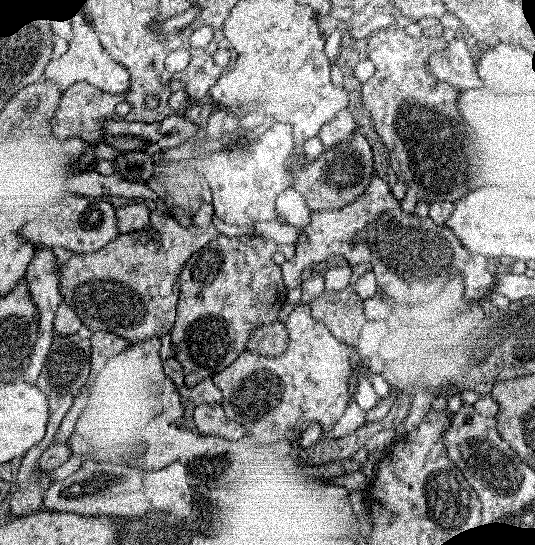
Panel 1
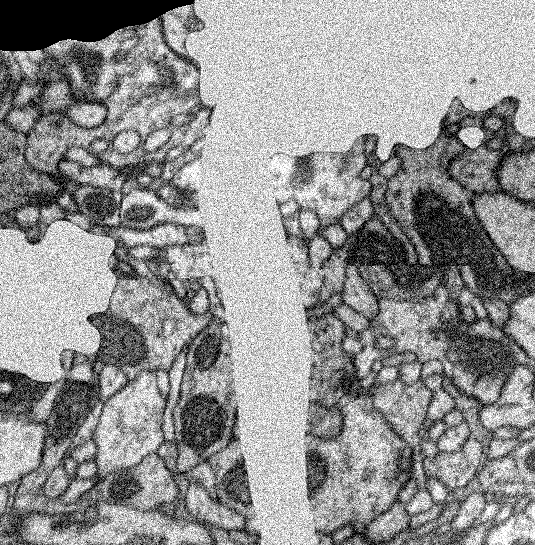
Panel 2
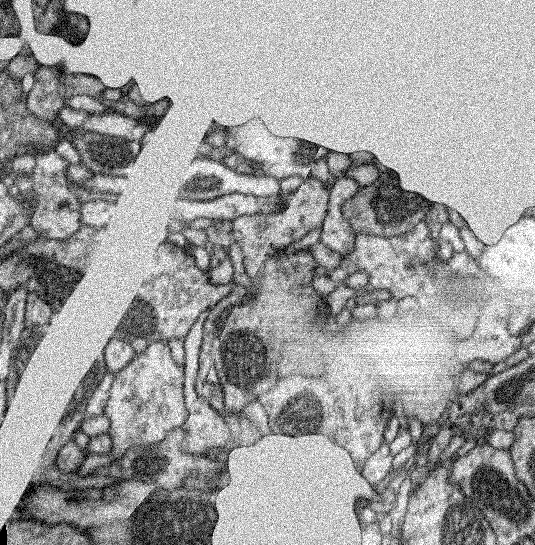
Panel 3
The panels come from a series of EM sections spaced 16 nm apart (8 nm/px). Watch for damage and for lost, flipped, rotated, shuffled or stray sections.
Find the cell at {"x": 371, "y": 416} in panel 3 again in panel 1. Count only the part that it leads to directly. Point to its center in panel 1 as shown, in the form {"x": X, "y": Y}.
{"x": 317, "y": 379}

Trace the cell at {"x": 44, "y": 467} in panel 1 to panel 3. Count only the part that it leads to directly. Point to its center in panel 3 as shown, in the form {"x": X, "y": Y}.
{"x": 70, "y": 458}

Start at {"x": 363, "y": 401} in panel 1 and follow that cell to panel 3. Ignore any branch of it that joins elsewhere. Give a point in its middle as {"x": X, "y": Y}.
{"x": 404, "y": 439}

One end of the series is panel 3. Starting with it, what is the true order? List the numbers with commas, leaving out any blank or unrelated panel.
3, 2, 1

